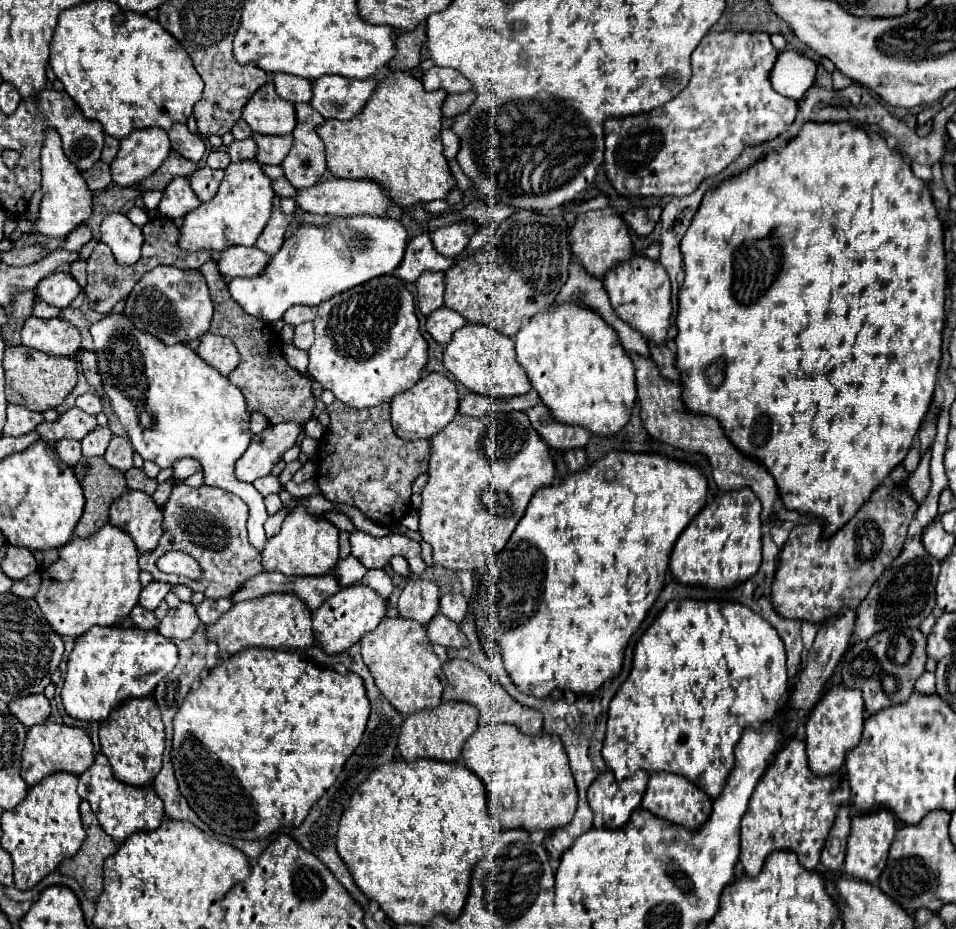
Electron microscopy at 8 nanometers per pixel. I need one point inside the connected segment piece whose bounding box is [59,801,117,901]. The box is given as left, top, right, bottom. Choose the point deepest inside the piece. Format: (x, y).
(86, 867)

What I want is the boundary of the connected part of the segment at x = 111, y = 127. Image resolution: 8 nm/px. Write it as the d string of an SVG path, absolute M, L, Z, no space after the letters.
M111 1L81 3L59 15L51 41L49 65L65 85L65 91L83 109L85 117L99 121L105 133L115 139L127 137L133 129L161 127L169 131L173 123L187 123L193 115L193 105L203 93L203 81L177 39L173 39L155 19L141 13L123 13Z

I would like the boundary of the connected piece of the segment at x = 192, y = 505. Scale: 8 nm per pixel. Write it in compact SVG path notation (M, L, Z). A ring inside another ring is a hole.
M185 483L177 485L169 501L163 505L163 537L159 539L159 545L153 551L139 555L139 567L141 571L149 571L155 581L183 583L191 591L201 591L205 597L211 597L211 599L233 597L247 579L263 571L261 553L249 543L249 537L247 537L245 501L217 487L203 485L199 489L193 489ZM167 551L183 551L191 555L203 571L201 579L195 581L183 575L161 573L155 563Z

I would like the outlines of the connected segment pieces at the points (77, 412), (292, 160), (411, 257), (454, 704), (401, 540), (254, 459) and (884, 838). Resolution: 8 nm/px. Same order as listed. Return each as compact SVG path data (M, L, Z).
M73 407L67 413L59 415L57 421L53 423L39 423L39 427L35 427L35 433L39 435L39 439L47 441L47 443L57 443L61 439L83 439L89 431L93 431L97 427L95 417L87 415L85 411Z
M295 103L297 125L293 129L293 147L281 163L285 177L295 189L315 185L325 173L325 147L315 127L325 119L309 103Z
M423 231L407 243L405 257L403 257L401 265L397 267L395 275L403 281L417 281L417 277L423 271L447 271L455 263L457 263L457 259L445 259L445 255L441 255L433 247L429 233Z
M445 701L433 709L421 709L405 717L399 733L399 753L407 761L415 761L419 757L441 759L441 761L459 761L463 743L473 735L479 727L479 711L471 703L465 701Z
M351 531L349 543L351 555L357 557L367 569L381 569L389 563L393 555L403 555L413 573L421 575L425 571L425 561L421 559L419 543L405 535L371 537L363 531Z
M279 423L269 425L263 433L253 435L247 451L237 459L235 477L245 483L253 483L259 477L265 477L273 467L283 459L283 453L295 445L297 435L303 425Z
M879 809L879 811L871 811L871 813L863 813L863 815L853 815L851 833L847 839L847 855L845 855L845 863L843 863L843 873L857 881L875 883L885 867L889 845L895 837L895 831L897 831L897 821L891 811Z

